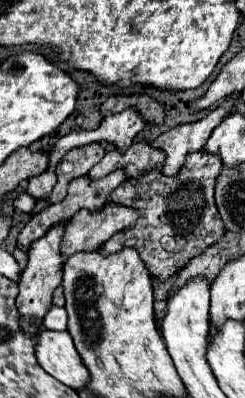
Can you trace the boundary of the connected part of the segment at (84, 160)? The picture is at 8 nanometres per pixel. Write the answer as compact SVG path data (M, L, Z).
M86 144L82 148L74 148L68 154L64 154L64 158L58 162L56 166L56 176L58 176L58 184L54 186L52 194L46 200L36 200L34 210L30 212L30 216L42 212L46 206L60 202L66 196L66 188L70 184L72 178L76 176L84 176L88 174L88 170L98 164L104 156L104 148L100 144Z

